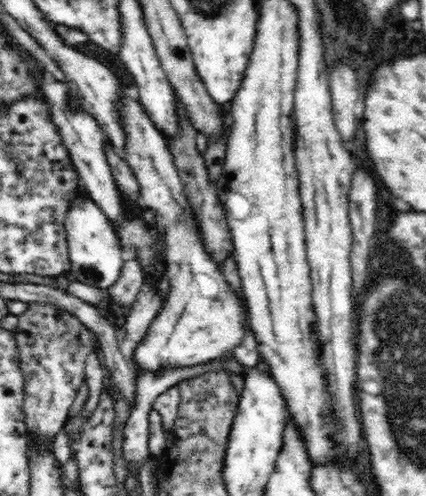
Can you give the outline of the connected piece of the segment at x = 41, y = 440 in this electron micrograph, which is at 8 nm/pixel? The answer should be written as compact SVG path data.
M41 302L28 303L26 312L18 315L14 335L21 372L25 376L23 417L26 433L37 448L52 449L56 434L67 422L68 410L85 380L84 361L97 349L96 338L73 314Z

